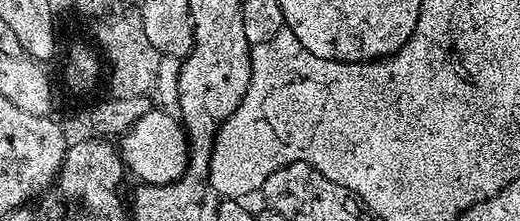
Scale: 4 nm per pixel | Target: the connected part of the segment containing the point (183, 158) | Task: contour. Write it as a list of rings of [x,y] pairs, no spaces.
[[[151,108],[139,118],[131,129],[126,130],[119,140],[119,153],[126,169],[139,178],[144,185],[165,186],[185,174],[189,161],[188,138],[180,121],[161,108]]]

